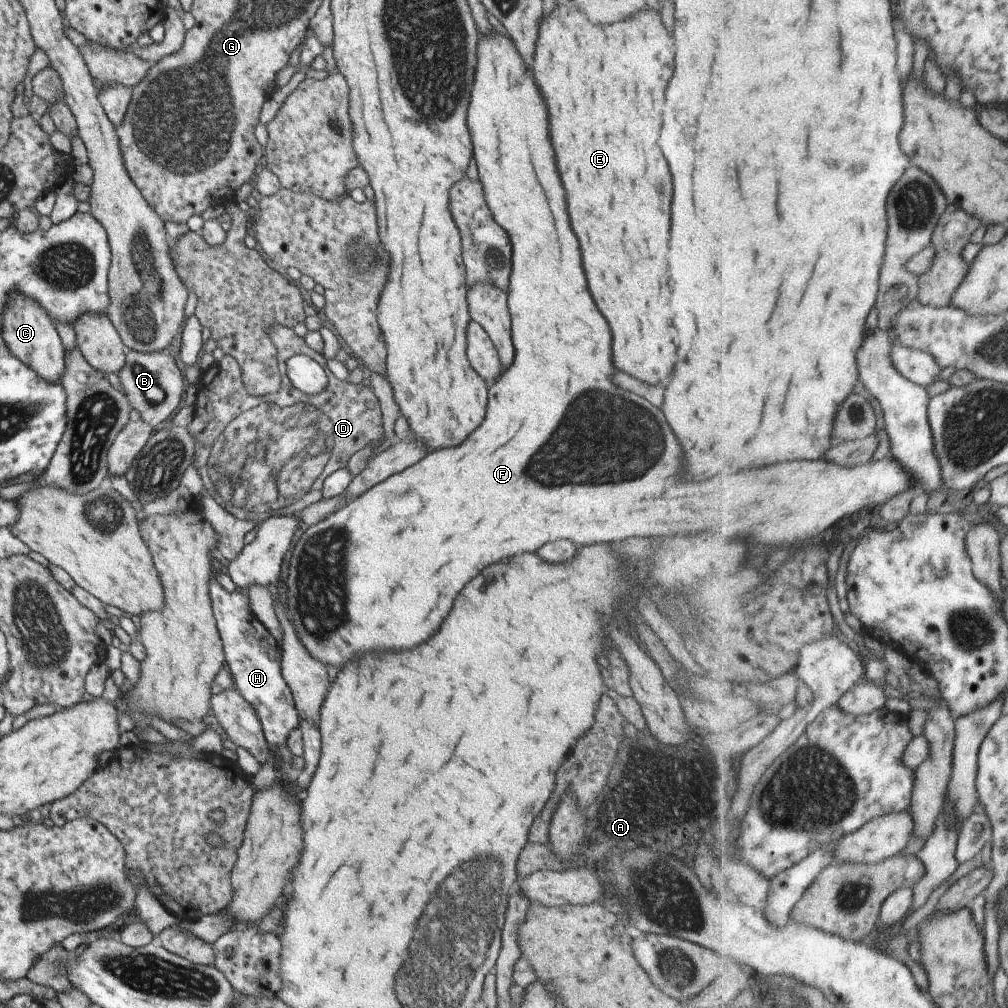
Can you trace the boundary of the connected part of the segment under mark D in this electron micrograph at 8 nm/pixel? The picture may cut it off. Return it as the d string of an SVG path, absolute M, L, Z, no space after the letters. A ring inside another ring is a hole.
M271 325L266 334L276 348L280 388L261 396L247 394L235 359L225 355L201 372L199 382L195 384L193 414L187 426L195 445L192 467L197 469L204 493L211 496L225 512L254 526L269 517L299 514L305 507L317 502L322 498L322 483L332 472L346 468L351 454L365 444L377 443L383 437L381 410L370 386L337 380L326 368L325 355L315 352L303 337L295 335L291 327ZM295 354L305 354L324 368L328 385L319 394L301 394L290 386L286 360Z

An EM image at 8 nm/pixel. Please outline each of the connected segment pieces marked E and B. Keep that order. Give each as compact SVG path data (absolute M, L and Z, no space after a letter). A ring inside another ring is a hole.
M555 5L555 7L538 23L538 31L535 41L534 58L531 64L534 81L541 88L543 100L547 104L549 112L549 134L551 134L551 144L555 150L555 160L557 160L557 170L567 194L567 210L571 218L571 228L577 234L577 242L581 248L581 262L587 278L587 288L589 294L595 300L597 310L605 316L613 342L611 342L611 354L613 354L613 364L619 372L627 372L635 376L641 382L655 384L667 376L675 364L675 346L671 338L671 312L669 312L669 284L667 284L667 230L669 230L669 200L671 200L671 178L667 170L667 162L655 142L659 128L661 128L661 106L663 106L663 92L667 86L667 80L671 76L673 68L673 38L665 30L665 26L659 20L659 14L655 10L643 10L637 12L625 20L616 23L595 24L592 23L586 14L575 8L565 5Z
M126 349L123 366L116 375L121 392L126 396L132 409L139 412L143 422L155 429L179 406L181 392L183 392L183 378L166 349L150 353Z

